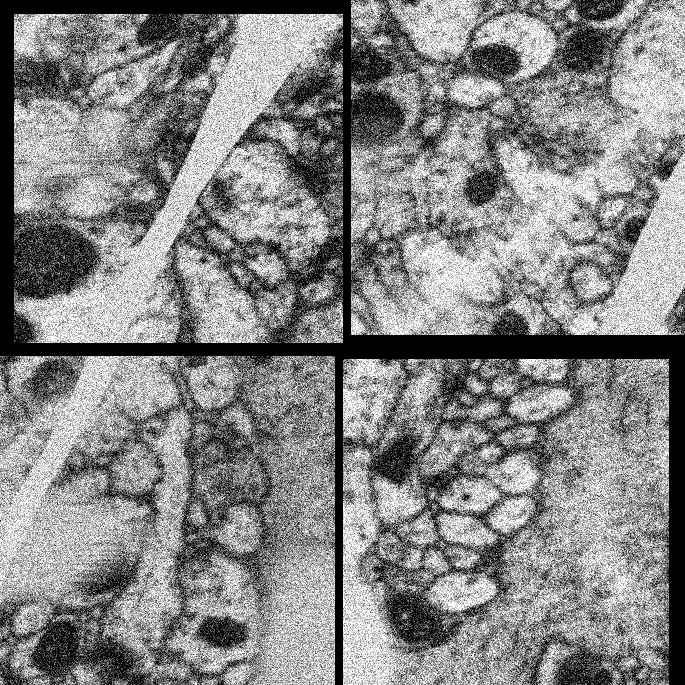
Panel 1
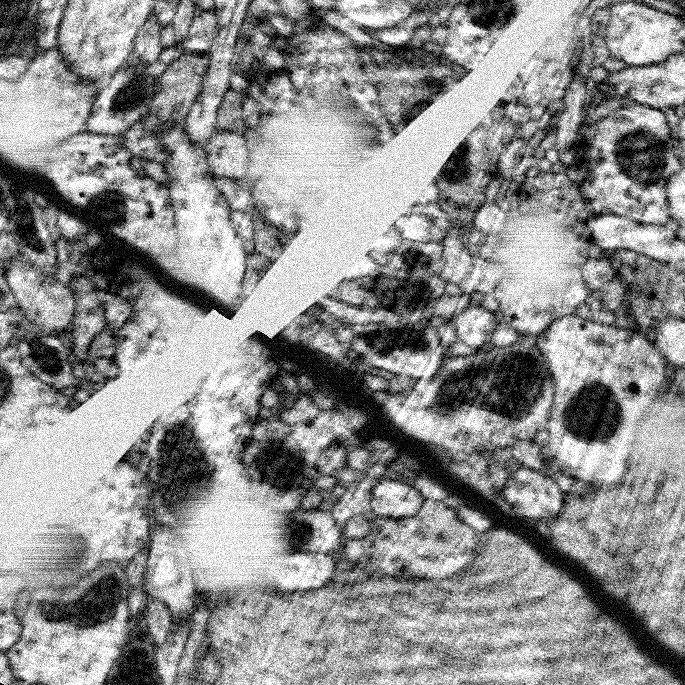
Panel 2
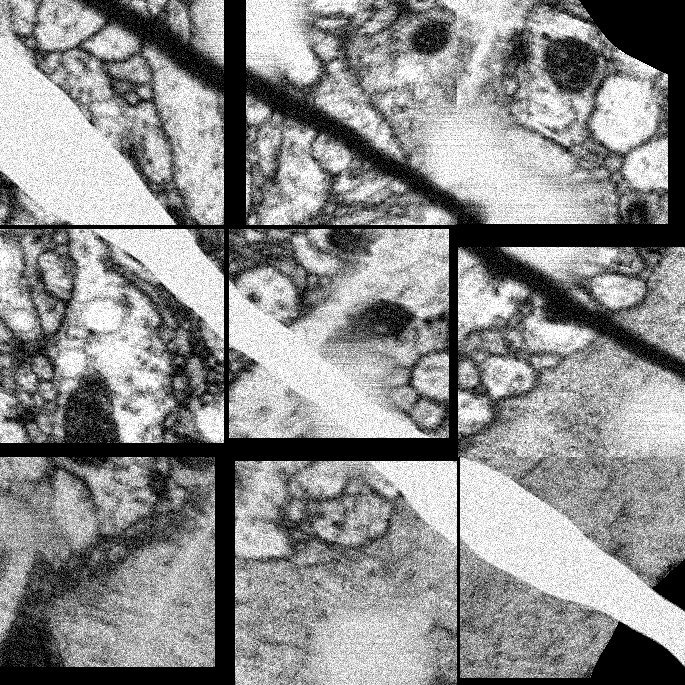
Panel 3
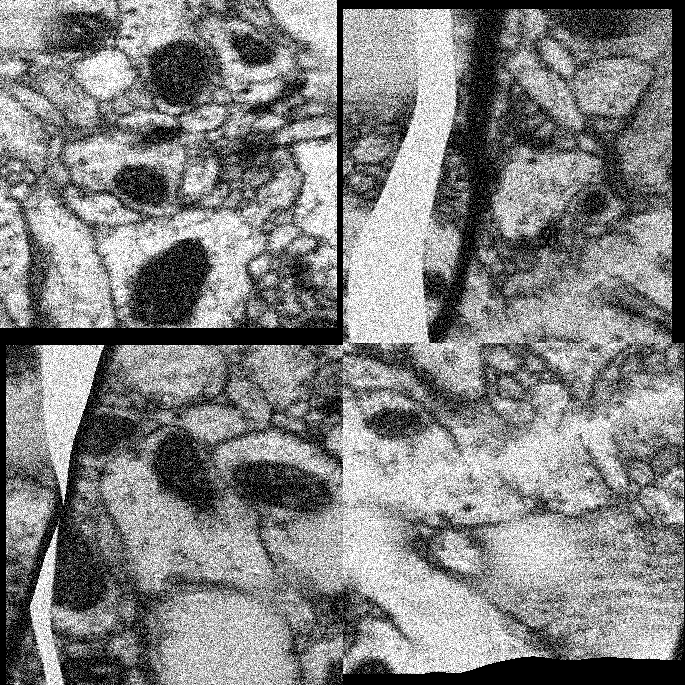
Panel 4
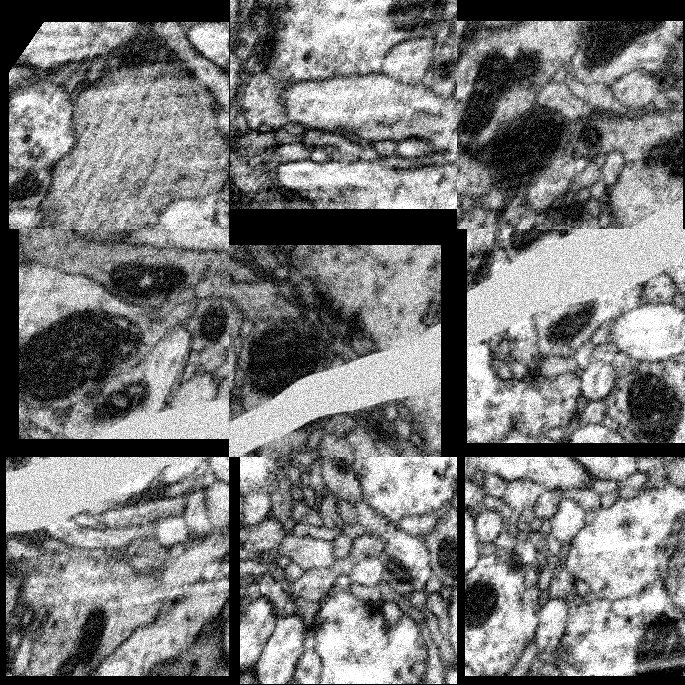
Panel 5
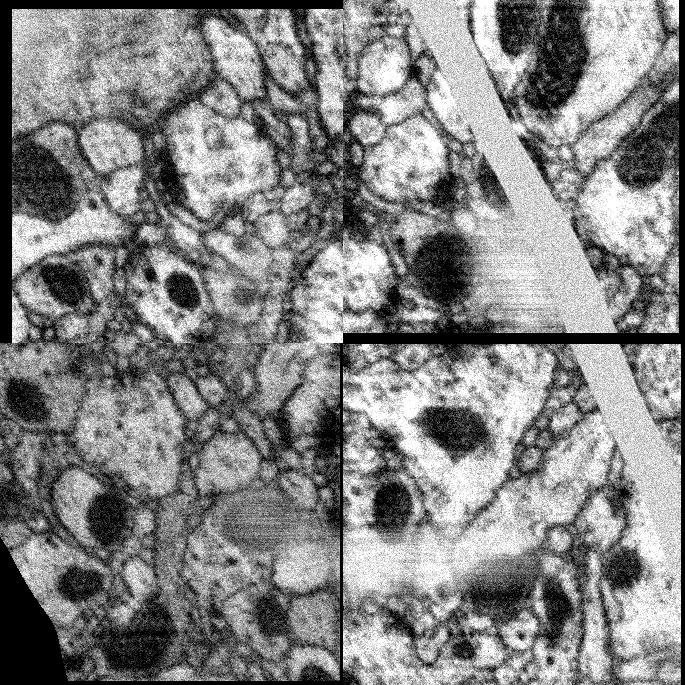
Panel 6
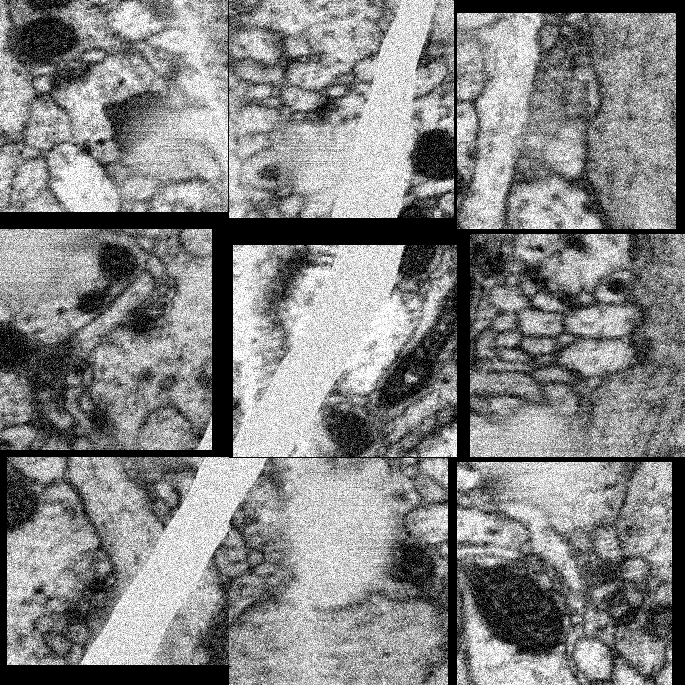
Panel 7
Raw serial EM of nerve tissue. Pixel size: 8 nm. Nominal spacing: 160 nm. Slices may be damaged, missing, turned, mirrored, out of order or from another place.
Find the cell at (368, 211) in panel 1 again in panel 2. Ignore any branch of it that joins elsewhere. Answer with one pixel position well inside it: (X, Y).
(200, 33)

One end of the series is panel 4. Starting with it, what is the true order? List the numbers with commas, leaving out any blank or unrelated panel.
4, 6, 5, 7, 1, 3, 2

